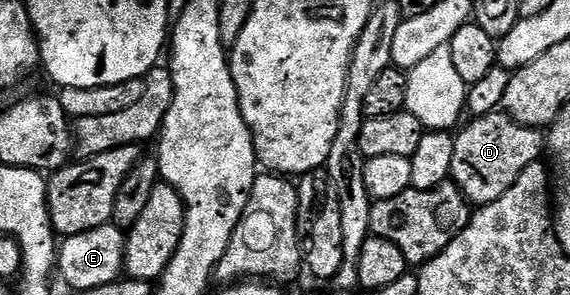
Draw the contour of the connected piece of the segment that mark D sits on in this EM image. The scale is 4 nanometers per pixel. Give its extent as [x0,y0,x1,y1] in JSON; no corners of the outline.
[450,110,544,205]

